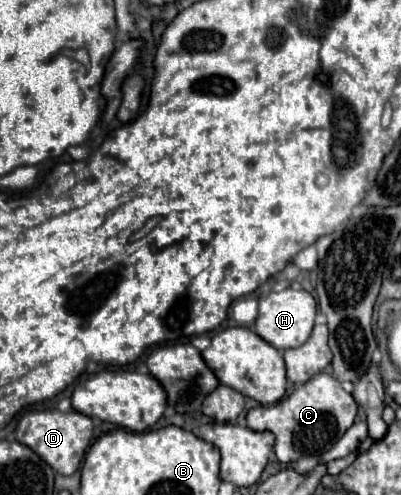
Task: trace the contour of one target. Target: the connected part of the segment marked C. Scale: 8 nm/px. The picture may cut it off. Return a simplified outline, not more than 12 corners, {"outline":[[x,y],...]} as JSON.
{"outline":[[328,373],[248,411],[278,461],[324,455],[358,405]]}

